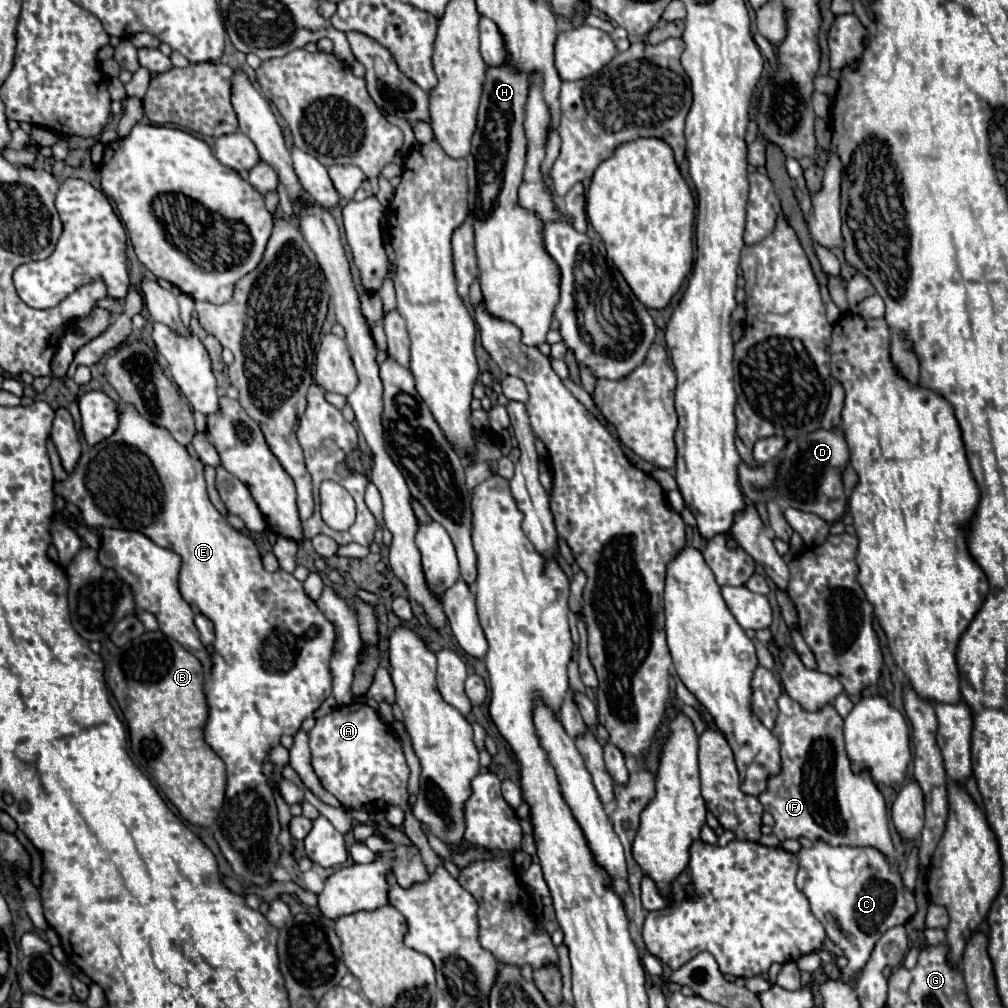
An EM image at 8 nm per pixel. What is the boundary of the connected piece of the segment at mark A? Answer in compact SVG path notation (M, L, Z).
M353 702L319 718L309 732L309 748L321 784L347 810L383 812L389 806L407 806L409 766L391 726L371 706Z

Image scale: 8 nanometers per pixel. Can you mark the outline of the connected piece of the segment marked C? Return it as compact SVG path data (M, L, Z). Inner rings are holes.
M815 840L813 846L797 852L799 872L797 888L809 898L811 910L825 926L827 936L843 950L849 964L843 968L841 980L849 980L869 960L875 942L893 926L905 924L915 912L917 902L905 888L903 876L873 846L831 846Z

